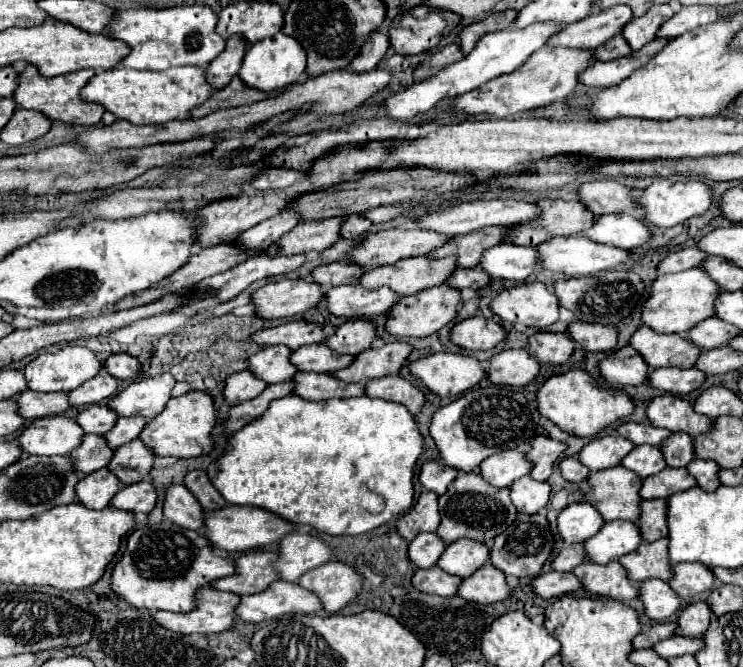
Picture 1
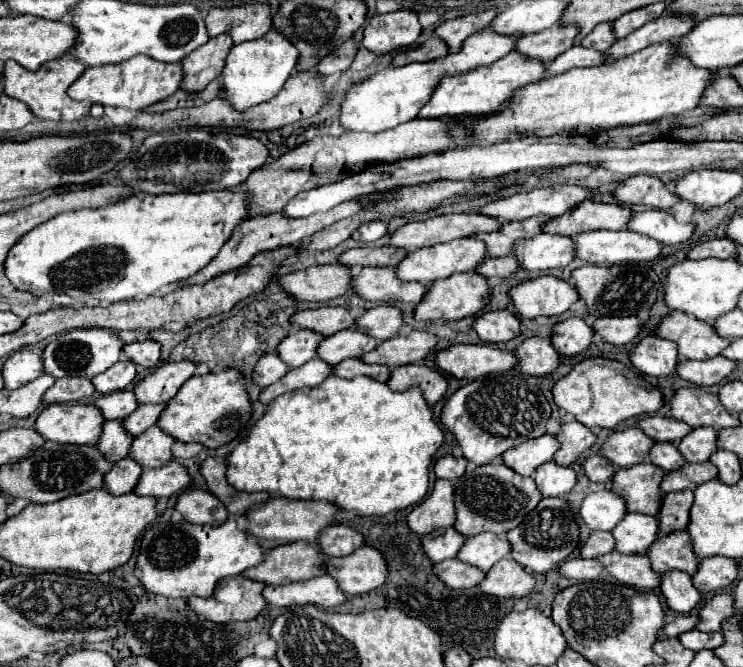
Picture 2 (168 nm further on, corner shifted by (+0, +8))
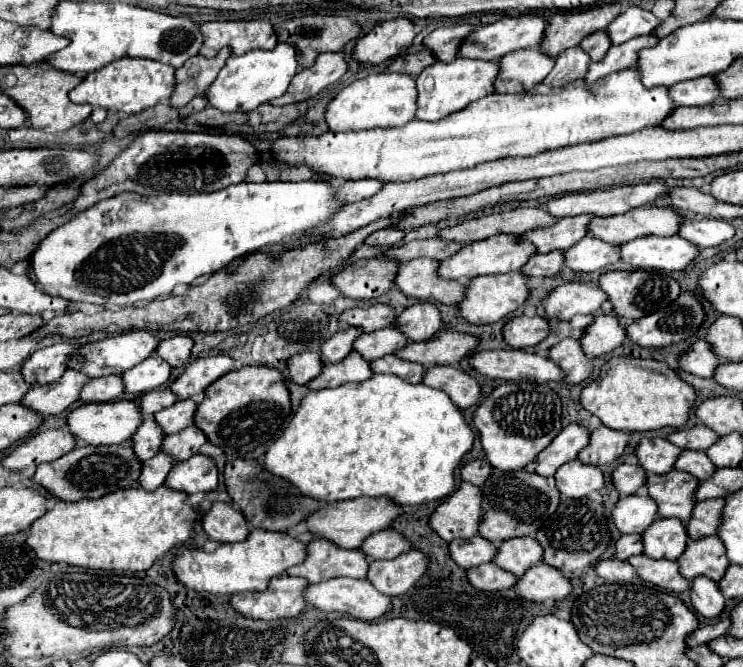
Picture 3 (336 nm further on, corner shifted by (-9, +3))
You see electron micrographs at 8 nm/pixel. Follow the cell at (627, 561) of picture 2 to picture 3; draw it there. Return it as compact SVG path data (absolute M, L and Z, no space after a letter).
M640 553L630 557L628 563L636 569L642 581L652 583L654 587L660 587L666 593L684 593L690 589L690 581L682 579L676 561L666 561L666 559L656 561Z

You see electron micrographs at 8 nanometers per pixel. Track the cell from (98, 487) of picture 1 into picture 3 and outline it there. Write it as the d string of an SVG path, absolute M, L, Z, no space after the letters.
M158 453L152 459L148 459L146 463L142 463L142 473L138 477L140 487L146 489L146 491L158 489L164 483L164 479L166 479L168 471L172 469L172 465L174 465L172 457L164 455L164 453Z

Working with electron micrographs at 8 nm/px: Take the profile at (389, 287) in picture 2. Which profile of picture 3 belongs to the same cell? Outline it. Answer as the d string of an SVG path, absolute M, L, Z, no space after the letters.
M412 259L406 263L400 263L394 287L414 299L430 301L430 303L444 303L454 305L464 295L464 281L446 281L436 275L438 261L434 259Z

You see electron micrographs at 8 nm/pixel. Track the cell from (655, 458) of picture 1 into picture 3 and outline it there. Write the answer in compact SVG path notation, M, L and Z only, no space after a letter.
M684 449L678 455L678 459L674 463L674 469L686 471L700 481L708 479L712 475L712 471L716 471L716 467L710 463L710 459L706 457L704 451L690 451L690 449Z

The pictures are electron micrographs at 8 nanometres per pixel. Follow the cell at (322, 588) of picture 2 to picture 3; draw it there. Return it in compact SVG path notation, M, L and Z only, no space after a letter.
M328 579L306 587L302 597L310 607L346 613L348 617L362 621L378 619L390 607L390 597L378 593L366 579Z

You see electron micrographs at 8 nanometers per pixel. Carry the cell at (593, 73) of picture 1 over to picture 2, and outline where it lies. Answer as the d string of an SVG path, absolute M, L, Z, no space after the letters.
M573 46L565 54L557 56L549 64L545 64L545 74L547 76L555 76L555 74L563 74L563 72L567 72L571 68L579 68L579 66L601 66L601 64L605 64L605 54L603 52L587 50L583 46Z

